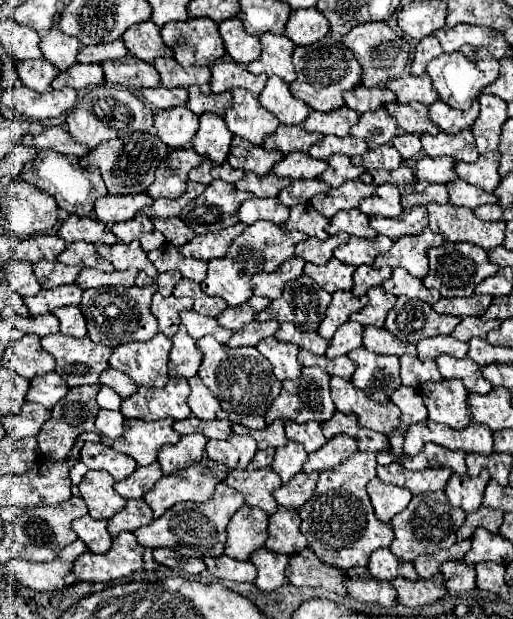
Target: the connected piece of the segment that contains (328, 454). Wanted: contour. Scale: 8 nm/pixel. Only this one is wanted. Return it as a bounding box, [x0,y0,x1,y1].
[304,434,356,472]

